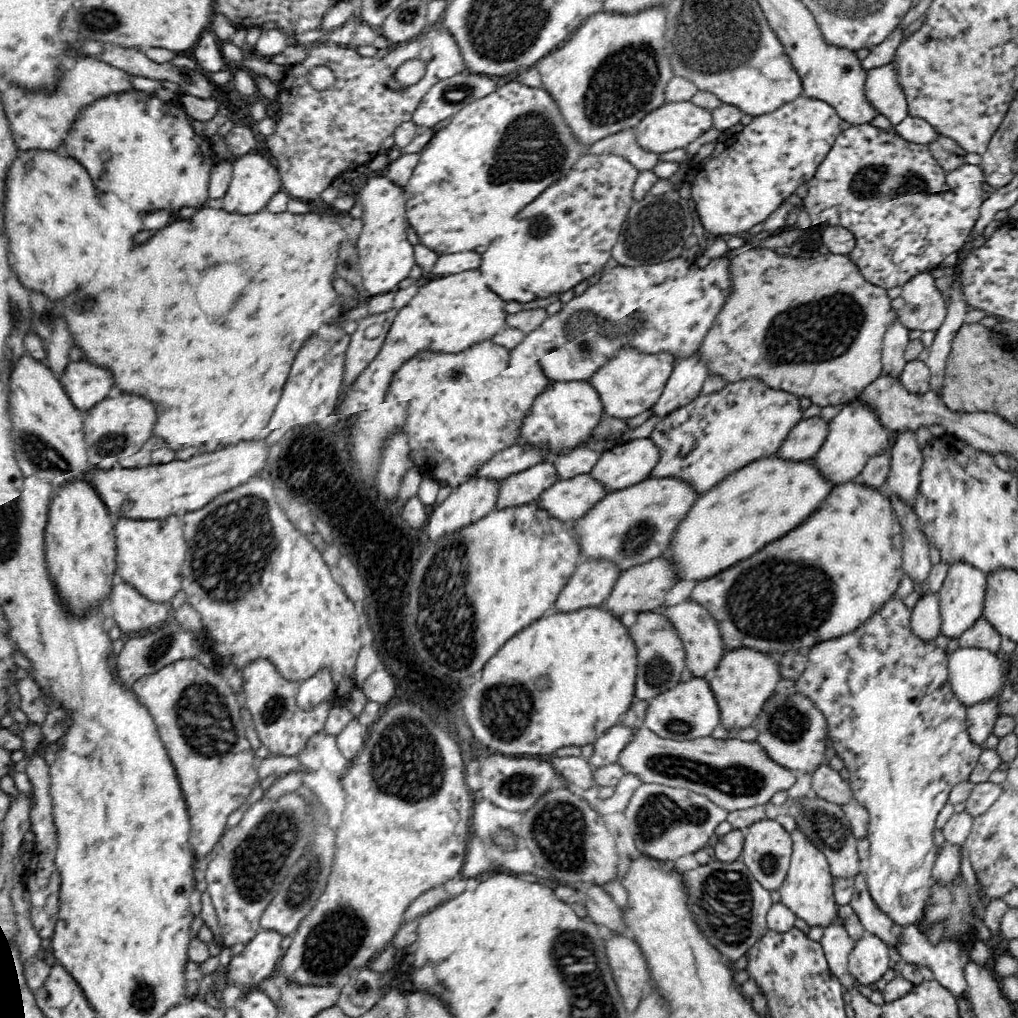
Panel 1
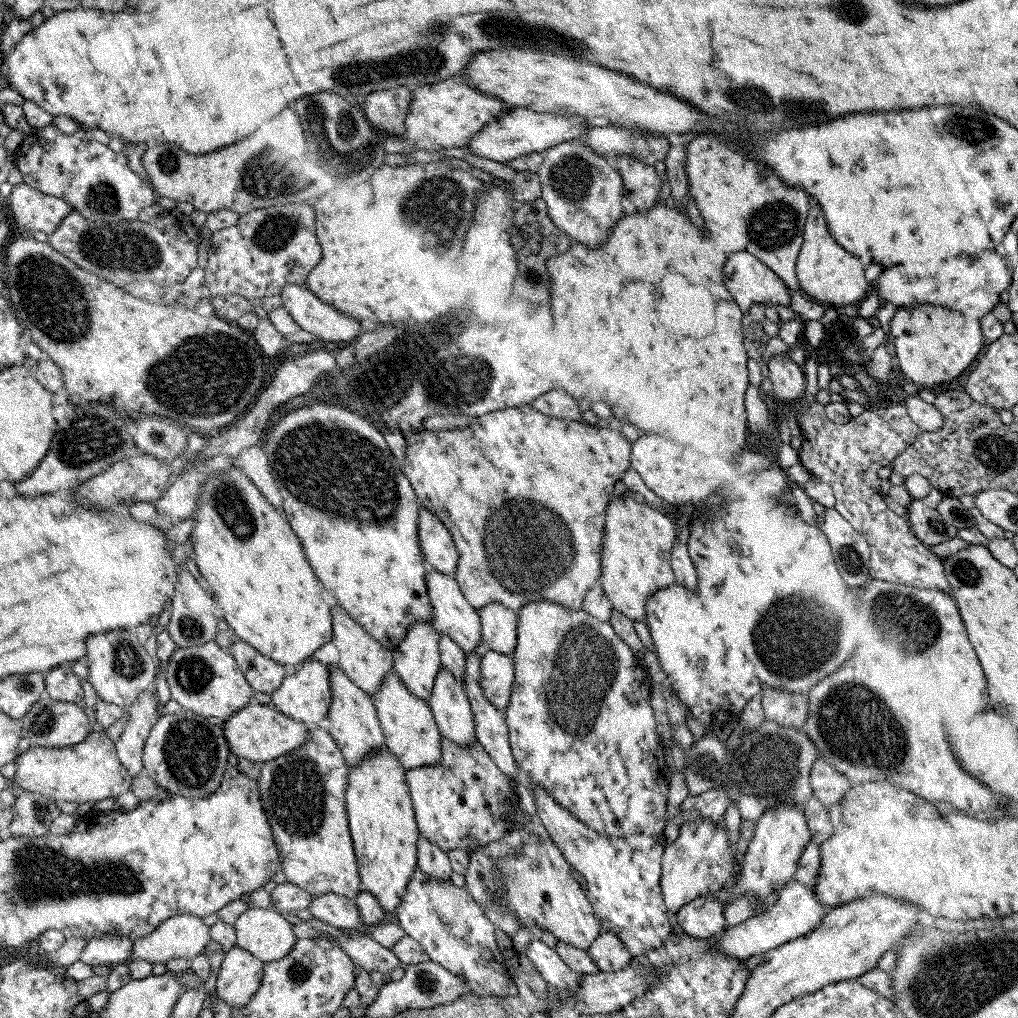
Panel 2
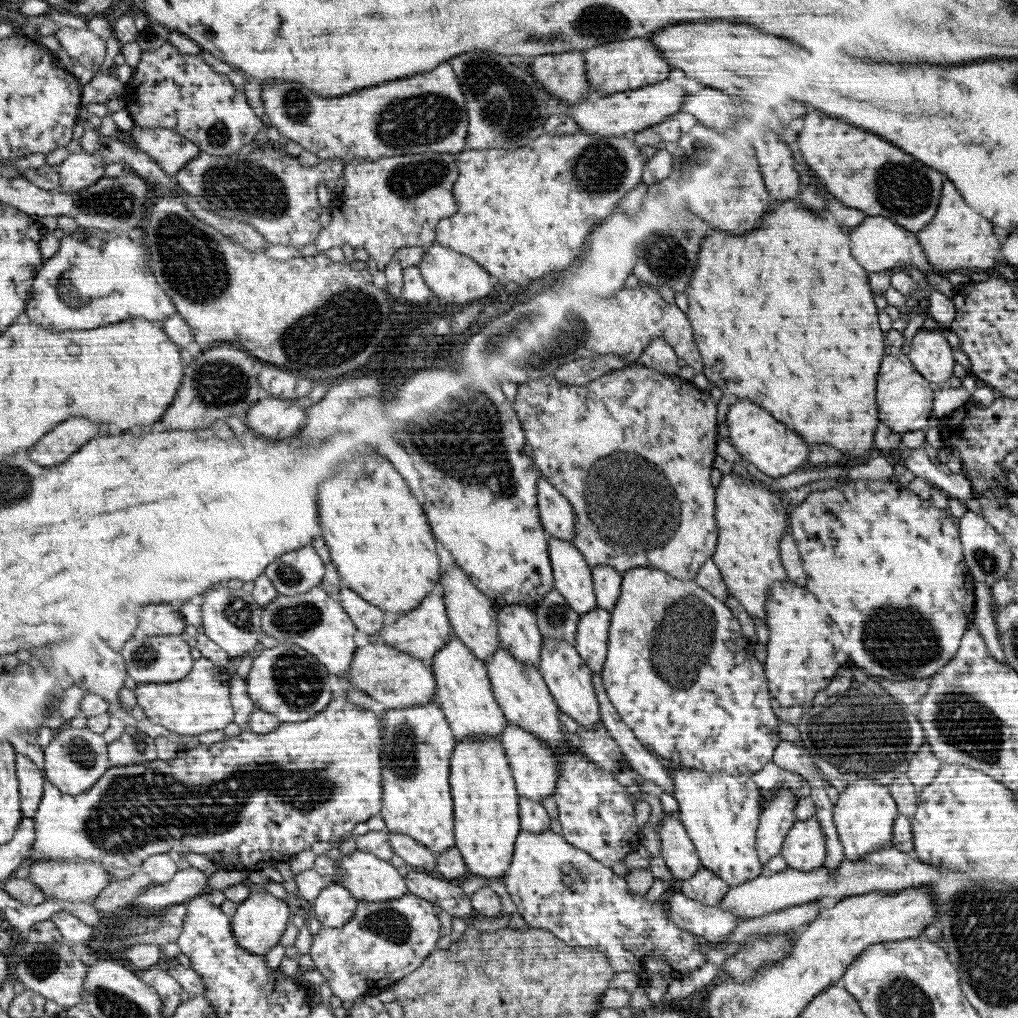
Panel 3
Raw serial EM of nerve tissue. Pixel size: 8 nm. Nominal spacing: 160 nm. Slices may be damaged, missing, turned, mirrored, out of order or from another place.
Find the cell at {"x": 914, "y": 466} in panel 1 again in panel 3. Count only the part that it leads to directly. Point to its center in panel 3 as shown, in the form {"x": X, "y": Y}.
{"x": 413, "y": 852}

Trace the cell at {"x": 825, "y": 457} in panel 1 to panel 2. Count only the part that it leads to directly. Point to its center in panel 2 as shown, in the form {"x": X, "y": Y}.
{"x": 455, "y": 933}

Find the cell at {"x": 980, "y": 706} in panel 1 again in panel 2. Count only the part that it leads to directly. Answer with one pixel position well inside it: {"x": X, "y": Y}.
{"x": 109, "y": 950}

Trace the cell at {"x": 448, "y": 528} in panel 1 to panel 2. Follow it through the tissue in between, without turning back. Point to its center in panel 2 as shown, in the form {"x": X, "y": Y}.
{"x": 440, "y": 554}

